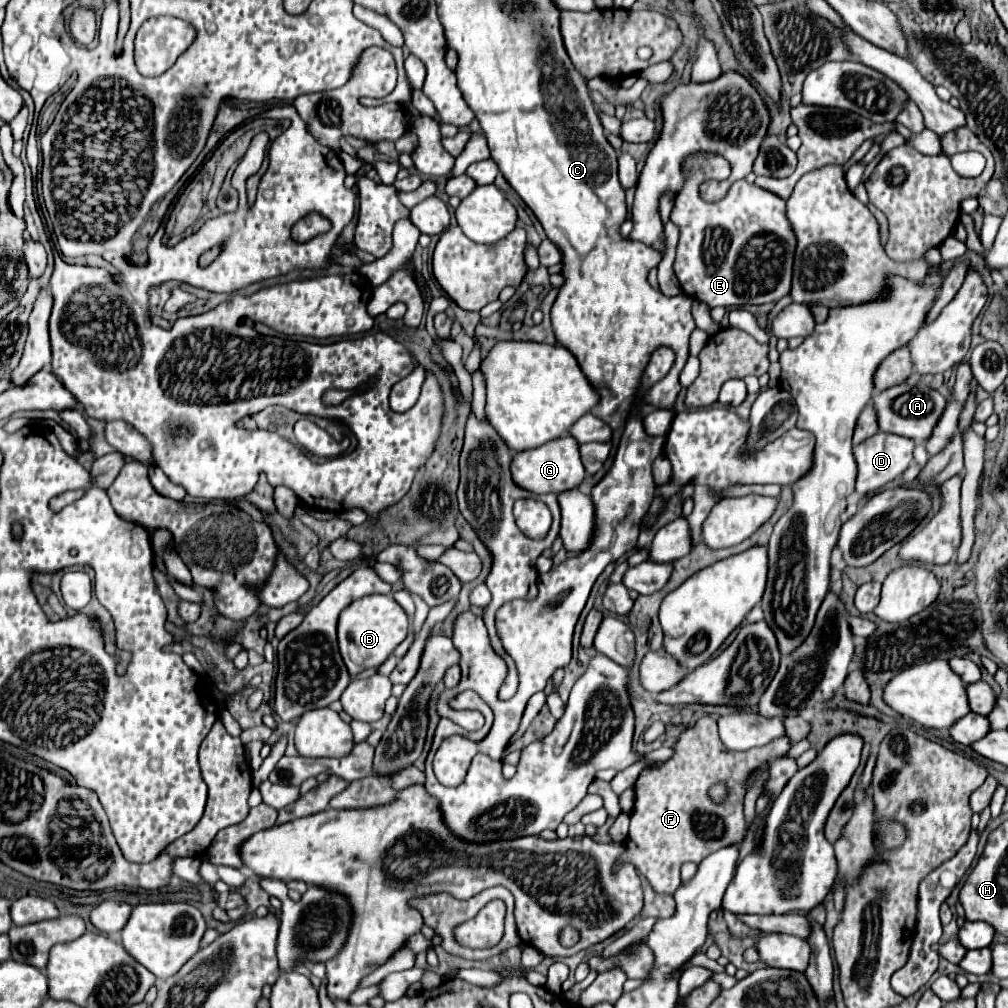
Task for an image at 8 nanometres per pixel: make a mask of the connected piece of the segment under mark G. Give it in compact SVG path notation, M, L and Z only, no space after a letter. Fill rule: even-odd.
M561 436L543 446L517 452L511 460L511 474L513 474L513 482L519 488L531 490L533 494L547 494L547 492L561 494L565 490L577 488L585 478L585 470L579 458L579 444L571 436Z

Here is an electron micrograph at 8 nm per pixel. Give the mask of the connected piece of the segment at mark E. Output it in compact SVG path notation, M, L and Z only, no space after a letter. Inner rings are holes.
M700 152L686 158L683 164L685 184L677 194L675 208L671 212L671 222L679 228L679 246L673 270L683 292L705 302L709 308L781 300L789 294L795 254L795 234L791 234L791 226L785 216L785 202L747 180L735 182L717 204L705 202L699 194L699 186L703 182L699 172L704 172L704 181L722 181L729 177L731 167L718 154L693 158L702 155ZM753 238L757 238L757 244L751 244Z

